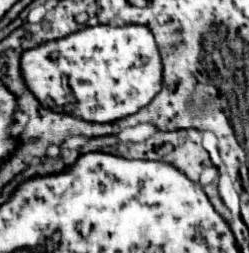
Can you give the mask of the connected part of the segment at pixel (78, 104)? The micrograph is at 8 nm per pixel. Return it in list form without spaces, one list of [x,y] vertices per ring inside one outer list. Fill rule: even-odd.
[[[100,24],[84,28],[66,38],[26,50],[20,66],[26,86],[42,106],[68,112],[78,118],[80,112],[84,112],[86,122],[116,122],[136,114],[162,90],[162,58],[154,34],[150,28],[140,24]],[[90,34],[100,36],[100,40],[88,40]],[[102,52],[108,54],[104,60]]]

